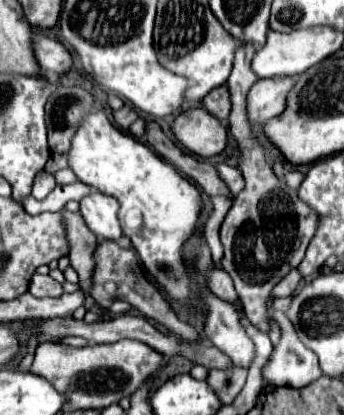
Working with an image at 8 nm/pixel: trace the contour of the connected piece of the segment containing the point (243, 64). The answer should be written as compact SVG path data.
M238 46L234 68L228 78L228 88L232 96L232 114L230 114L230 134L236 138L240 156L238 156L238 170L244 176L244 190L234 198L232 208L228 210L222 228L220 240L224 246L222 268L234 280L238 298L242 300L246 318L266 332L268 322L268 302L272 288L292 270L296 268L310 240L318 228L318 214L298 198L296 190L292 190L284 180L280 180L270 162L266 160L260 142L252 134L252 124L246 110L246 96L248 90L254 86L258 76L252 72L252 58L256 50L254 46Z

